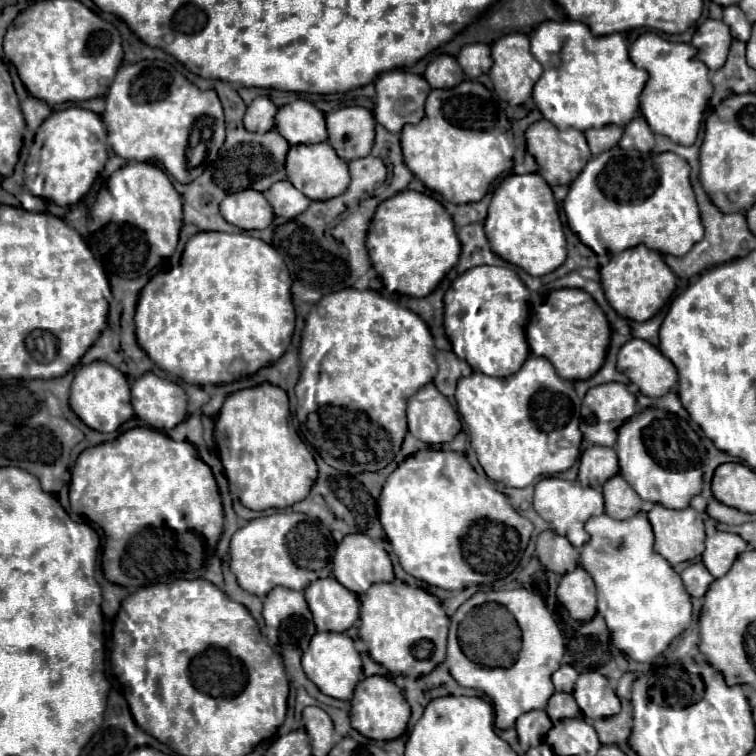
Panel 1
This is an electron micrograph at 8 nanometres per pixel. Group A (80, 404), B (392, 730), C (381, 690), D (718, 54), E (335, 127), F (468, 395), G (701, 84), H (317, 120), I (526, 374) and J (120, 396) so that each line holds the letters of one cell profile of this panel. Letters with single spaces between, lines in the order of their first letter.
A J
B C
D
E
F I
G
H

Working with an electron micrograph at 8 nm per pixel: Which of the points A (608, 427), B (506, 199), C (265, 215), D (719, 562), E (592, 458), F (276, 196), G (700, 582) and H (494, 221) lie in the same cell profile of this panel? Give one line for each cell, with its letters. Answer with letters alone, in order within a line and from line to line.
A
B H
C
D
E
F
G

